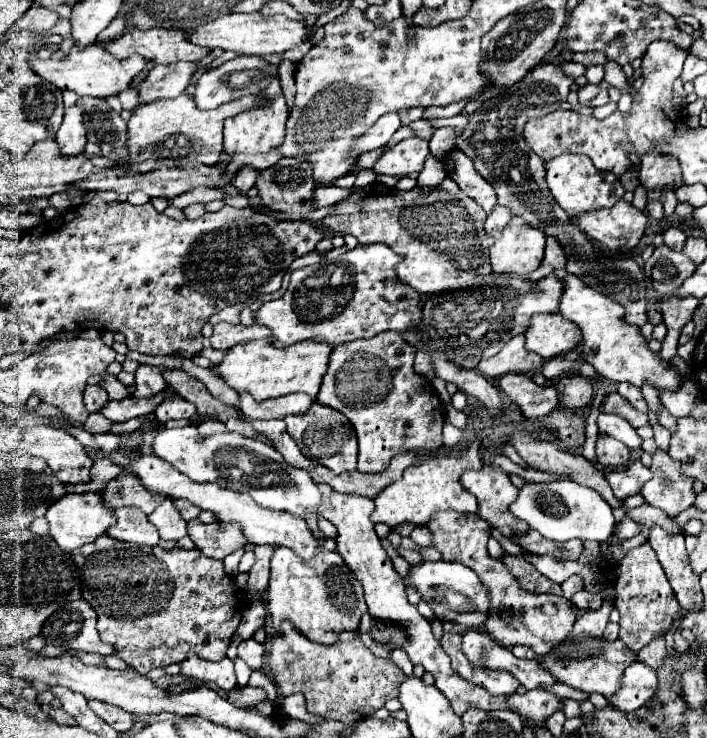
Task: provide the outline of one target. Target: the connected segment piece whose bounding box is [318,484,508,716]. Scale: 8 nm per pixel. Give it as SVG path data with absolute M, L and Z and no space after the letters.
M320 484L320 494L322 494L322 502L318 506L318 514L324 516L326 520L330 520L336 528L338 528L338 554L344 558L346 566L356 574L356 578L362 582L364 586L364 598L368 604L368 614L376 620L382 622L392 622L394 626L400 626L406 630L408 634L408 644L402 648L410 662L416 666L420 664L426 672L430 672L436 680L436 688L452 702L452 708L458 716L462 716L466 710L470 708L478 708L484 712L490 710L508 710L506 704L506 696L492 696L488 690L484 690L482 686L476 686L464 678L460 678L450 664L448 654L442 650L442 646L438 644L438 640L434 638L432 630L430 630L430 622L418 612L416 606L412 606L406 598L406 586L402 576L394 570L394 564L390 560L390 556L386 554L386 550L382 548L376 532L374 532L374 522L370 520L370 514L374 512L374 502L368 498L358 498L354 494L340 494L336 490L332 490L326 484Z

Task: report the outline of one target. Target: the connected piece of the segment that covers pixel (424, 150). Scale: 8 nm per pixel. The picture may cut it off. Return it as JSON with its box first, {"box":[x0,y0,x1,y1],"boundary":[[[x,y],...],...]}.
{"box":[372,136,428,176],"boundary":[[[412,136],[398,142],[394,148],[386,150],[372,170],[376,174],[388,174],[388,176],[418,174],[424,168],[426,156],[428,156],[428,142]]]}

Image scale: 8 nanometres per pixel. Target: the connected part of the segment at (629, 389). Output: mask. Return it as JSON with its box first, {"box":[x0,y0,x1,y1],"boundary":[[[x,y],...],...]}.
{"box":[618,384,648,414],"boundary":[[[618,384],[618,394],[620,394],[620,396],[622,396],[622,394],[626,394],[626,400],[628,400],[636,410],[640,410],[640,412],[644,412],[644,414],[648,414],[648,406],[646,406],[646,402],[644,402],[644,396],[642,396],[642,392],[640,392],[640,390],[636,390],[636,386]]]}

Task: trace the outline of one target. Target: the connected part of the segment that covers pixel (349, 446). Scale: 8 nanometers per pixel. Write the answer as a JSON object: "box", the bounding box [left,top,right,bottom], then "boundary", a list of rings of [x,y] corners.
{"box":[284,402,358,474],"boundary":[[[314,402],[306,414],[290,414],[288,418],[284,418],[284,422],[286,422],[288,434],[296,440],[296,444],[300,446],[306,458],[320,462],[322,466],[330,468],[336,474],[356,470],[356,458],[358,458],[356,432],[350,420],[342,412]]]}

